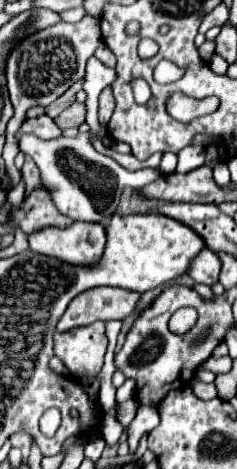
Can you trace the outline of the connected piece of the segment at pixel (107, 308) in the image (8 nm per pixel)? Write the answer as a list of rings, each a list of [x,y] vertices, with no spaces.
[[[116,287],[88,289],[68,305],[66,313],[58,323],[58,331],[84,327],[94,321],[124,319],[134,311],[138,299],[140,299],[138,293],[126,289],[116,289]]]

